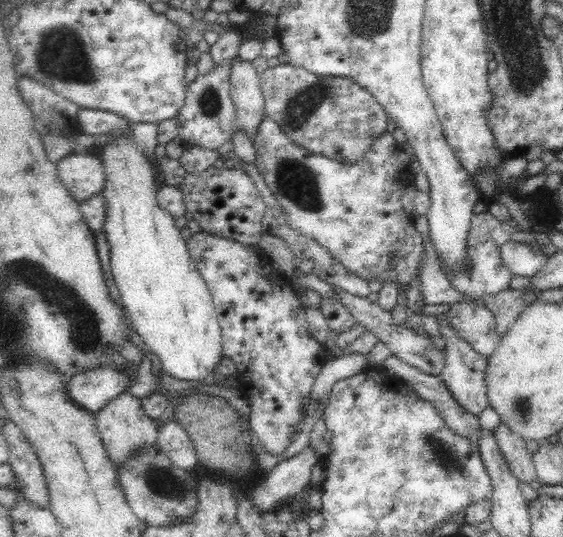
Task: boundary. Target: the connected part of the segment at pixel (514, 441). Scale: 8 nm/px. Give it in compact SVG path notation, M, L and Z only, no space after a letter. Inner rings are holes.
M503 422L497 425L495 437L499 448L511 468L511 472L517 476L520 482L529 484L532 479L536 479L535 467L532 464L532 453L527 450L527 440L523 436L513 433Z

